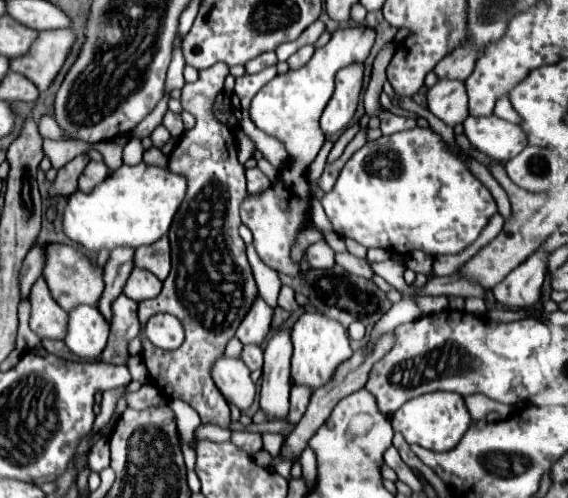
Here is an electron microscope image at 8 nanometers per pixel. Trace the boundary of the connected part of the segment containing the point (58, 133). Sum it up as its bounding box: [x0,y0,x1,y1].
[38,115,68,140]

